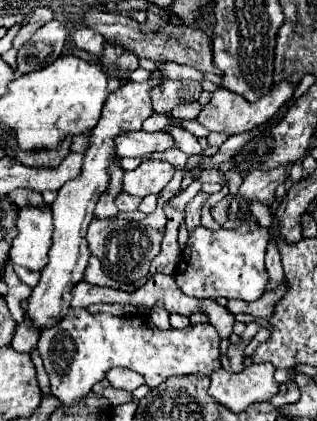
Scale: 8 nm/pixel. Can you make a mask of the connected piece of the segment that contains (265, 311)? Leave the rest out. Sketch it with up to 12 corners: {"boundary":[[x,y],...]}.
{"boundary":[[287,284],[263,294],[255,302],[229,300],[233,314],[251,314],[265,320],[275,302],[285,294]]}

